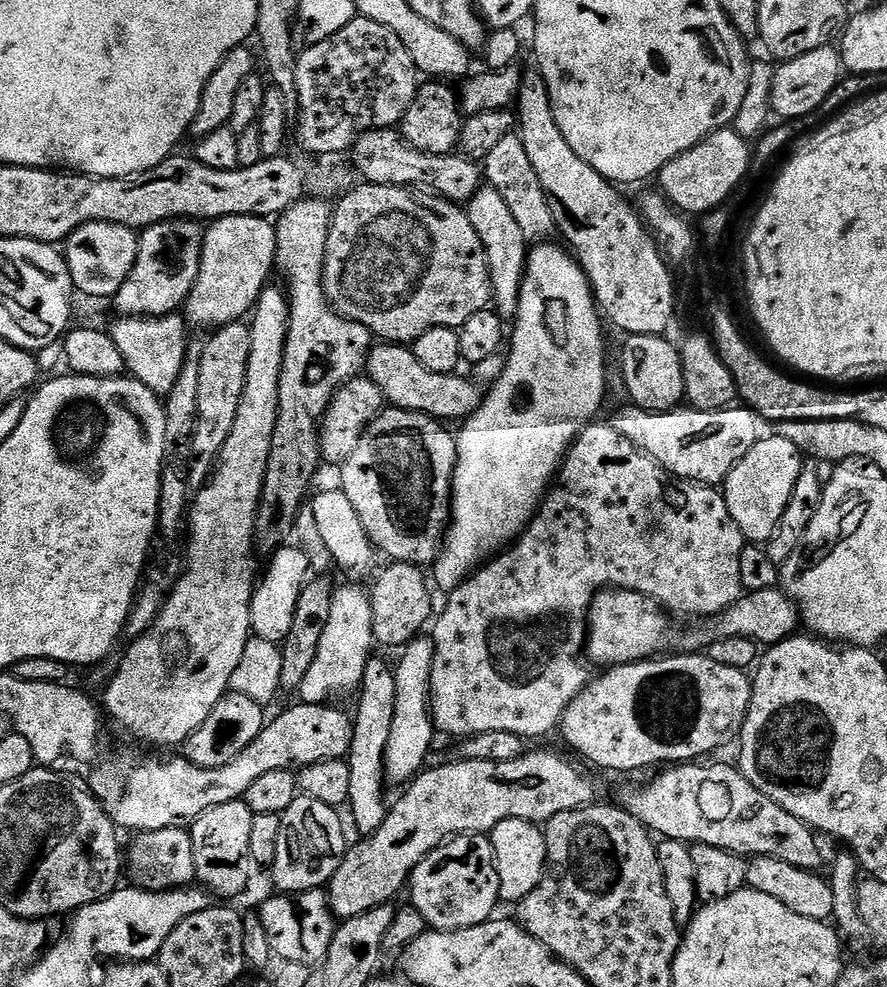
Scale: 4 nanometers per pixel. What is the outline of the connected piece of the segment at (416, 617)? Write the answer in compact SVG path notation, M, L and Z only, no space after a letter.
M393 561L386 566L369 593L372 637L379 647L398 650L416 639L426 622L431 621L432 598L426 584L427 577L424 578L417 565Z

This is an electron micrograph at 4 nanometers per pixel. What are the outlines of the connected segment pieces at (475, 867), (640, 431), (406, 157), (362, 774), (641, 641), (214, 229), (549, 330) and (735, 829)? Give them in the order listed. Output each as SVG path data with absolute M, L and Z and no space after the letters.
M469 834L467 836L453 836L451 840L444 841L428 855L425 860L418 862L418 866L408 877L406 885L407 895L412 895L411 907L422 914L429 929L438 932L453 932L470 926L478 926L493 919L496 904L501 903L500 883L496 859L492 849L492 841L484 834Z
M627 406L614 419L614 427L639 452L644 452L677 480L690 480L709 486L723 485L724 480L750 454L762 436L762 421L751 408L733 406L722 410L698 410L691 406L670 412L647 412Z
M375 128L359 136L350 149L351 167L363 183L431 190L451 204L467 205L482 186L482 168L463 154L426 154L406 142L396 128Z
M372 658L362 674L358 689L356 712L352 721L352 741L346 757L350 766L350 798L352 820L360 831L361 837L371 836L378 826L388 817L389 805L384 804L384 754L386 742L390 740L390 725L394 722L394 690L396 689L395 671L384 660Z
M779 587L741 595L740 599L732 603L732 607L715 618L701 619L697 623L700 625L685 636L672 625L671 619L673 617L651 596L644 596L641 592L605 590L594 597L592 611L588 614L587 659L593 665L603 666L638 664L641 660L671 653L675 649L672 647L683 640L683 651L688 654L706 650L722 638L750 638L757 646L771 646L787 640L802 624L798 605Z
M227 216L211 221L204 234L204 249L198 282L188 296L186 320L189 325L215 330L227 324L243 321L256 307L262 290L269 287L268 275L273 275L276 263L276 230L271 219L263 216Z
M537 243L528 253L528 260L524 264L524 277L520 287L520 301L514 317L514 323L510 328L510 344L512 349L508 352L508 361L500 372L500 377L492 384L492 389L483 393L480 404L474 409L471 416L467 417L459 425L460 432L456 436L456 469L452 474L452 500L450 503L450 523L448 531L444 533L444 543L440 546L440 554L435 564L431 565L430 576L436 579L438 587L444 594L451 594L455 588L462 586L468 581L468 577L477 571L485 562L493 559L505 546L511 545L519 537L520 533L527 528L528 523L537 508L542 503L542 497L547 493L554 477L559 473L561 464L564 463L568 450L575 442L577 436L597 419L596 411L604 400L604 338L600 330L602 325L602 313L596 307L596 297L592 294L592 287L588 281L588 275L580 269L575 256L571 251L562 252L551 244Z
M681 762L665 767L661 771L664 773L649 784L630 789L622 807L638 818L649 833L664 840L679 840L685 846L718 846L736 856L778 858L778 862L788 862L790 866L819 869L820 848L813 829L782 810L778 802L766 798L762 790L750 786L739 767L704 763L708 762Z

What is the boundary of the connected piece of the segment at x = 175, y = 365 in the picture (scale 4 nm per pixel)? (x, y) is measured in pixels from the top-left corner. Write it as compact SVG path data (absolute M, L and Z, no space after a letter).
M180 314L171 316L122 316L113 319L110 335L118 346L126 365L127 375L132 379L150 386L154 394L166 398L170 390L174 390L174 382L178 382L178 374L182 374L184 358L188 353L190 337L189 325Z

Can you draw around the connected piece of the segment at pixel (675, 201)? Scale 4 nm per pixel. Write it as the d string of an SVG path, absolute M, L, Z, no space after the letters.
M732 126L720 128L708 135L702 142L698 142L698 146L666 162L666 166L658 177L658 183L660 183L658 188L663 192L668 203L681 213L714 212L724 206L728 195L743 182L751 160L754 160L754 156L750 151L749 141L740 137Z

